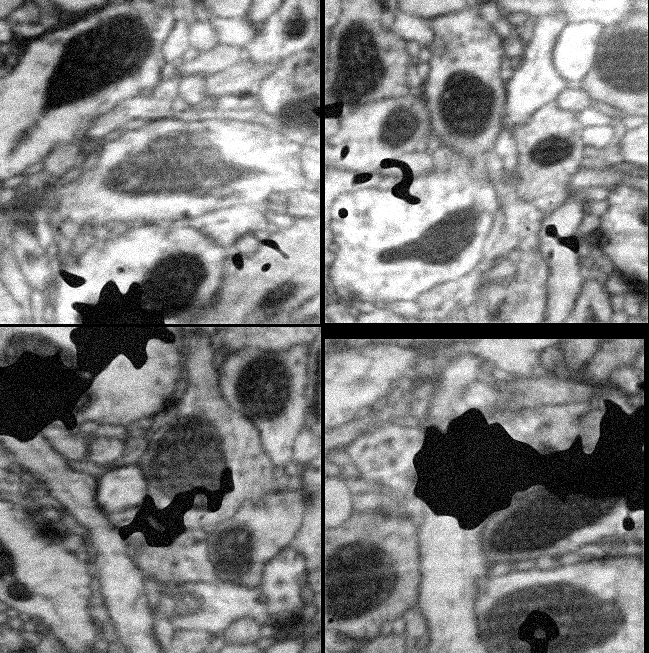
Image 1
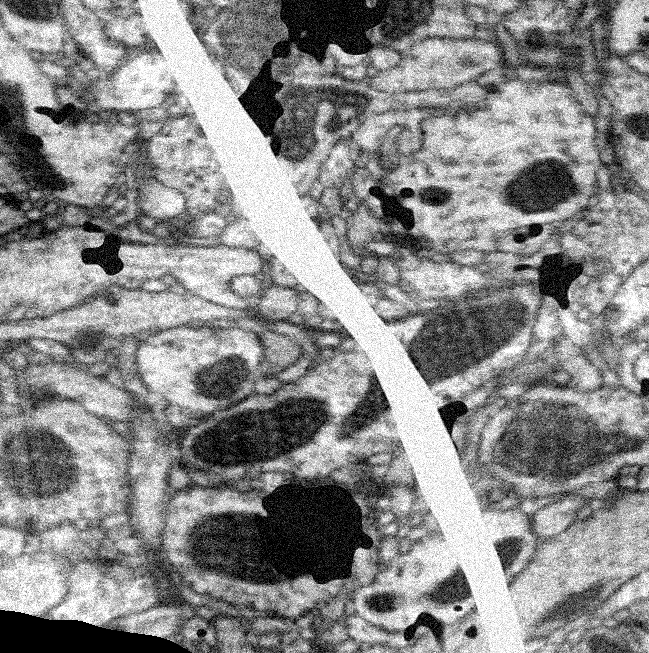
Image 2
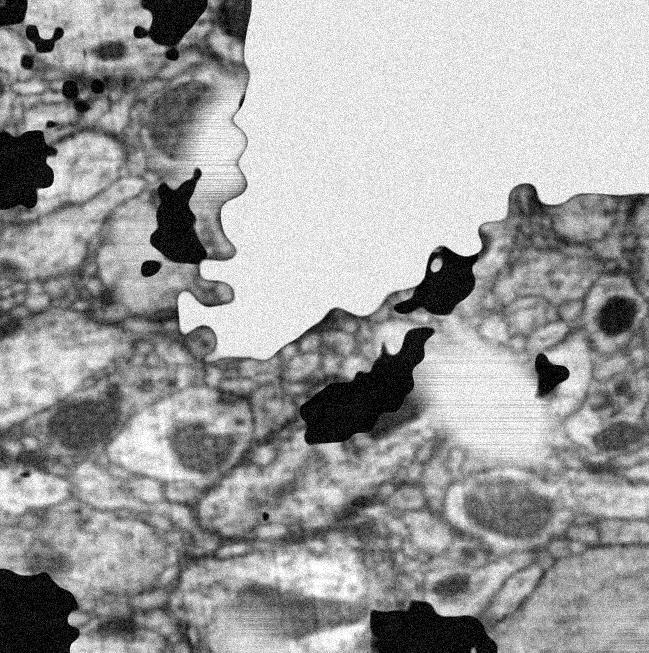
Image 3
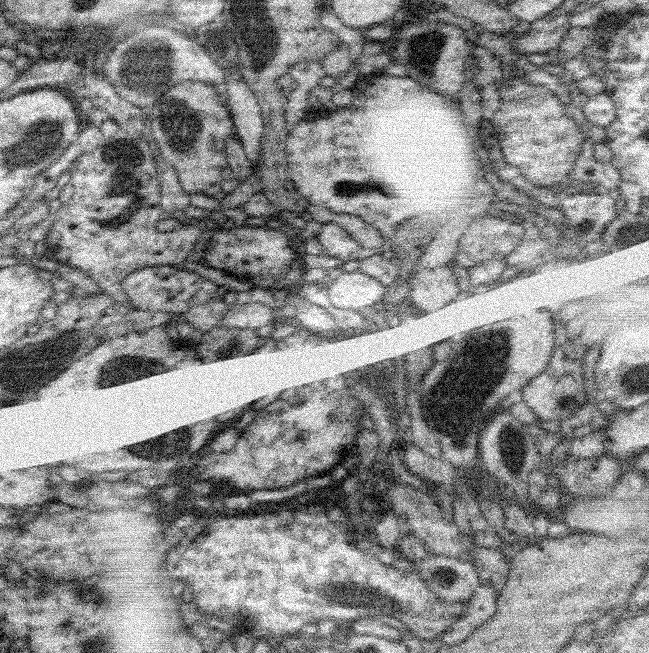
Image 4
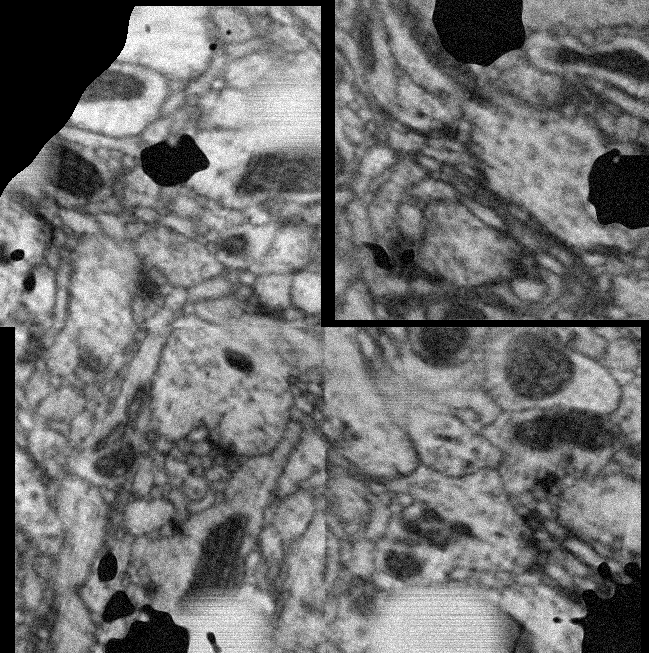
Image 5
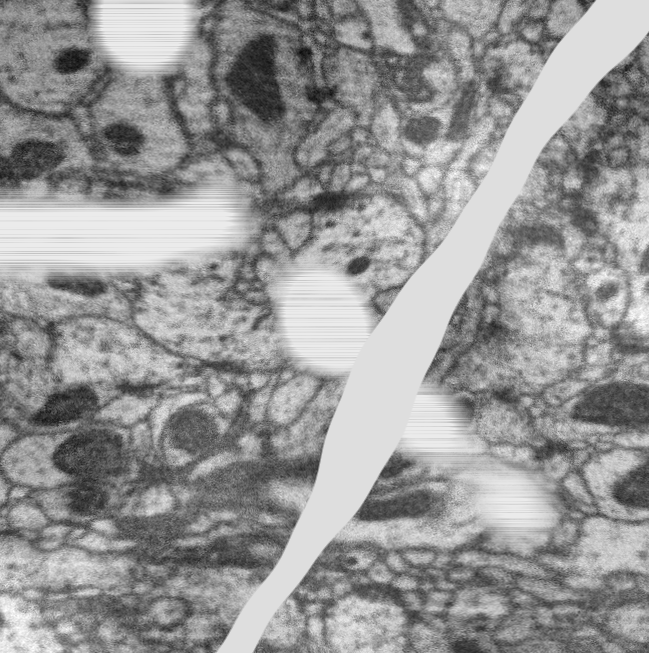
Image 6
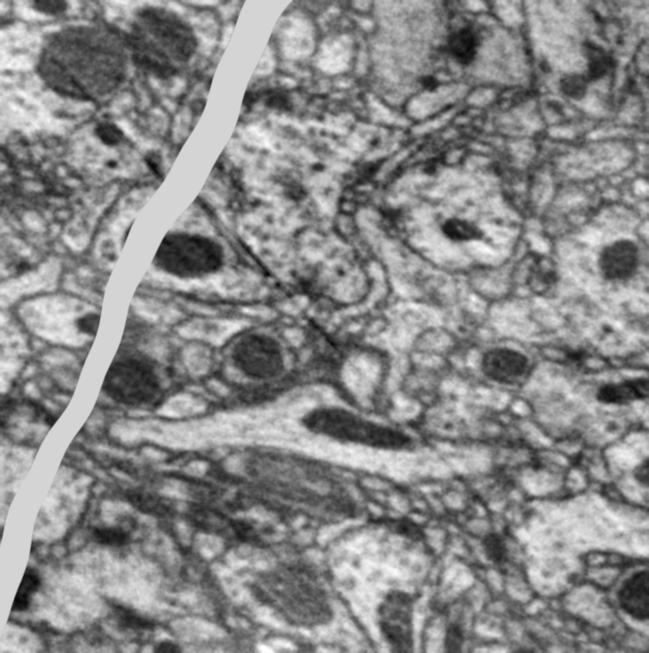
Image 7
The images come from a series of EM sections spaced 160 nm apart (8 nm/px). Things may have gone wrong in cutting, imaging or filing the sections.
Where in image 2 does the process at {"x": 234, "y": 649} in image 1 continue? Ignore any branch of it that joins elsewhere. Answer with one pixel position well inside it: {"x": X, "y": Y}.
{"x": 248, "y": 233}

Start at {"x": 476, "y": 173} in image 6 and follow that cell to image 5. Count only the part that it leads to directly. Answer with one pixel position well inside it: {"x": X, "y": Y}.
{"x": 63, "y": 403}

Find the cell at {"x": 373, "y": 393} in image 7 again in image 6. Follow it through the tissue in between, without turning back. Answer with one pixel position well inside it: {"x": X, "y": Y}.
{"x": 289, "y": 399}

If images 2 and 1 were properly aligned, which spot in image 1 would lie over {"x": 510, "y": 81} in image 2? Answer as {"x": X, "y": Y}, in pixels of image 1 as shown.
{"x": 438, "y": 140}

